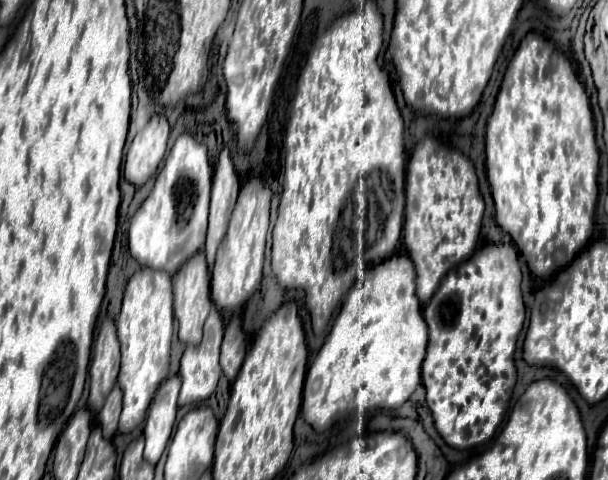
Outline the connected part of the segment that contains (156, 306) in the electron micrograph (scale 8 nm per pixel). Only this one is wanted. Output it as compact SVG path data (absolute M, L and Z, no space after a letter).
M141 268L125 288L123 306L117 316L117 336L121 342L121 372L119 386L123 390L123 412L119 420L121 432L131 432L145 420L149 402L159 384L169 374L169 348L173 336L173 292L171 276Z

